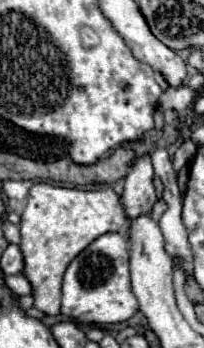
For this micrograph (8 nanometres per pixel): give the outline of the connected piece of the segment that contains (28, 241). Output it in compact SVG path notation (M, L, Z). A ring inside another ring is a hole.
M35 183L21 215L21 251L25 257L23 275L33 285L35 307L45 315L57 315L61 303L61 281L67 265L97 237L107 231L121 231L123 225L127 227L125 207L111 187L83 191Z

